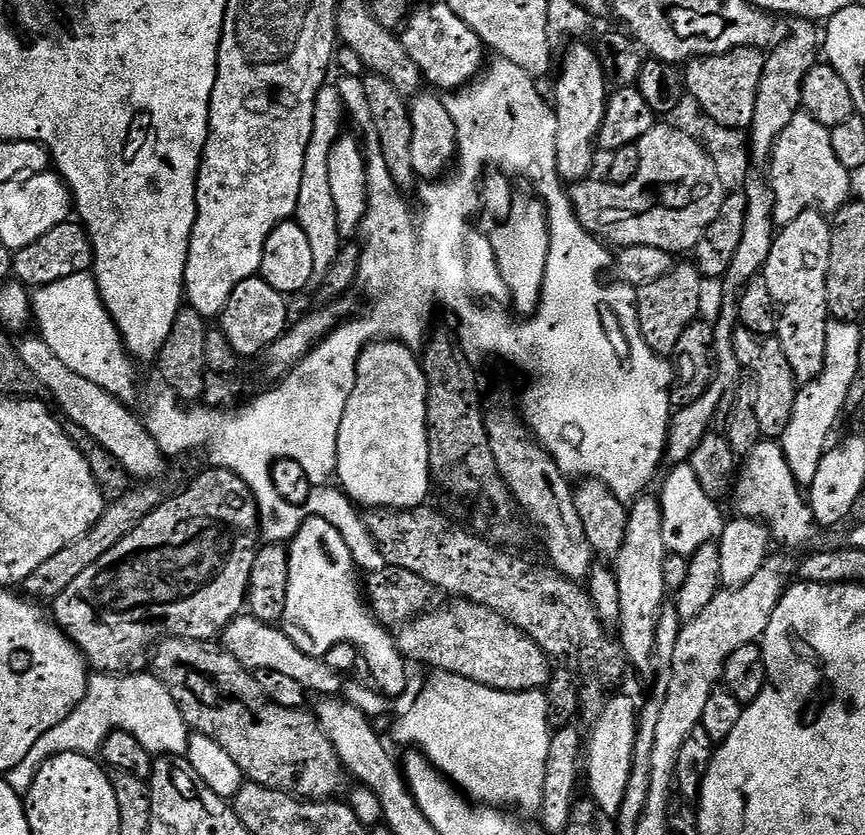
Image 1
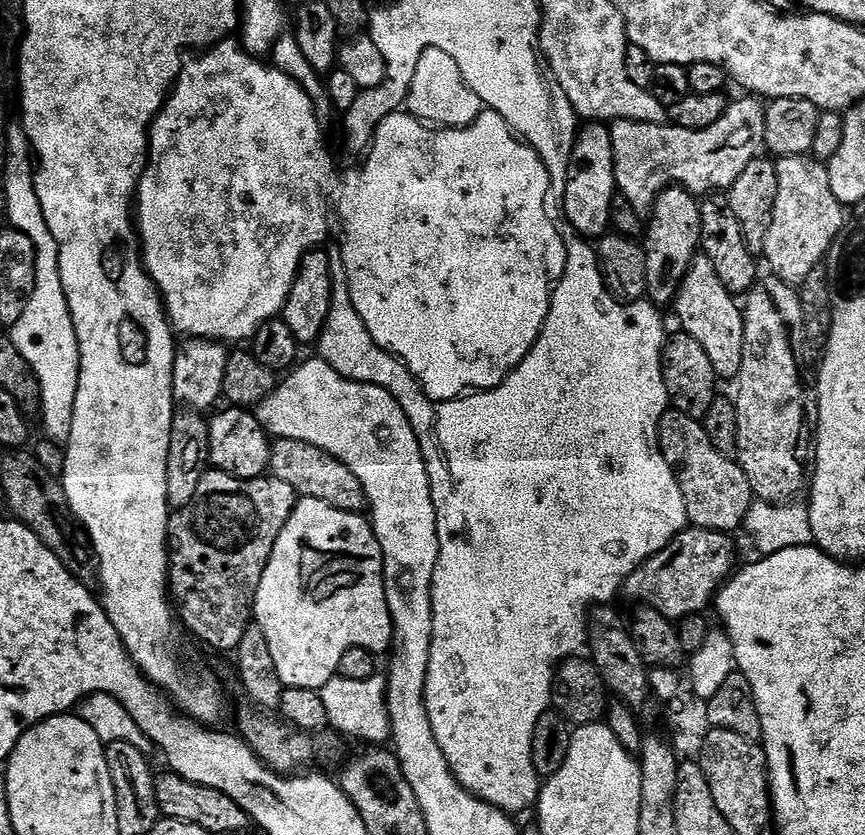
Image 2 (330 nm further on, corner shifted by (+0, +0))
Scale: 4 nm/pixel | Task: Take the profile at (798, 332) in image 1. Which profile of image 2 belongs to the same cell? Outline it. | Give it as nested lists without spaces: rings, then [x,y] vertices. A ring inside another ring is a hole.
[[[768,274],[764,280],[752,285],[752,289],[747,292],[746,299],[743,301],[742,311],[744,313],[744,365],[740,367],[738,383],[736,388],[736,396],[734,395],[734,403],[736,405],[736,451],[738,463],[744,468],[744,472],[748,475],[748,481],[752,487],[752,495],[757,501],[764,501],[768,504],[782,504],[792,502],[797,499],[799,492],[806,488],[806,469],[810,464],[810,408],[804,405],[804,384],[800,381],[800,364],[796,361],[796,352],[792,349],[792,340],[788,337],[788,324],[799,325],[802,320],[800,310],[799,295],[783,280],[779,280],[777,276]]]

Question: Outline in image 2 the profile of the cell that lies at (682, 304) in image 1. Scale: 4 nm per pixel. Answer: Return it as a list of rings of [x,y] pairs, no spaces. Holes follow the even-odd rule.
[[[669,186],[659,192],[651,205],[652,221],[647,221],[646,235],[642,240],[646,258],[646,296],[653,305],[671,305],[676,299],[676,290],[688,265],[696,259],[700,248],[701,201],[693,193],[679,186]],[[656,204],[656,205],[655,205]],[[648,232],[648,237],[647,236]],[[645,239],[645,240],[644,240]]]

